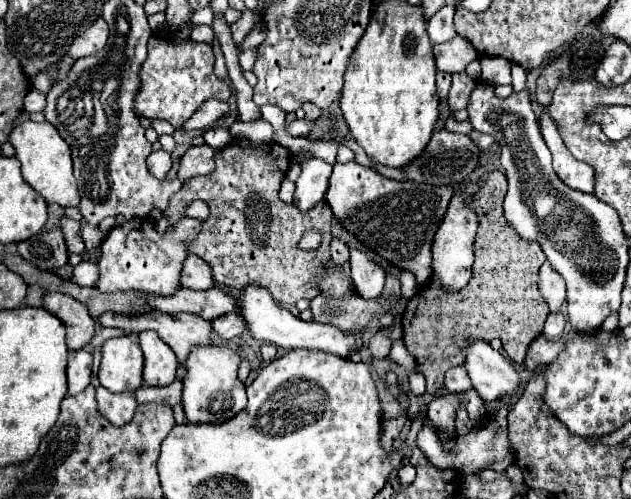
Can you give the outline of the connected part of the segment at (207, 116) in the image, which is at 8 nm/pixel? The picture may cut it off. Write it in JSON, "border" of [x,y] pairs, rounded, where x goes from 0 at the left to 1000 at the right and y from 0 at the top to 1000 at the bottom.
{"border":[[[341,198],[326,202],[314,222],[288,251],[288,261],[328,259],[365,220],[365,208],[347,208]]]}

